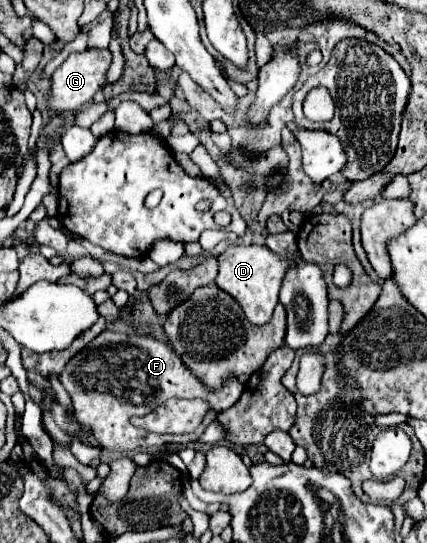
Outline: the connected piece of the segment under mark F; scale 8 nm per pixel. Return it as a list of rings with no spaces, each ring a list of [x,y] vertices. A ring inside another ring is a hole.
[[[102,331],[96,339],[90,341],[78,355],[74,355],[64,371],[58,375],[60,383],[68,391],[76,417],[82,425],[90,427],[90,431],[102,441],[104,449],[108,451],[146,451],[150,447],[160,447],[168,443],[190,443],[204,433],[204,429],[214,421],[214,413],[228,409],[238,401],[244,387],[238,383],[236,377],[228,377],[220,389],[206,389],[202,381],[184,365],[180,355],[170,349],[166,343],[160,343],[152,337],[138,335],[138,333],[118,333],[118,331]],[[118,387],[122,397],[110,395],[110,389]],[[178,397],[178,399],[194,399],[200,397],[208,403],[212,403],[214,411],[210,411],[204,421],[202,429],[196,433],[186,435],[158,435],[148,433],[144,429],[132,429],[130,417],[132,415],[146,415],[154,407],[162,405],[166,399]]]

